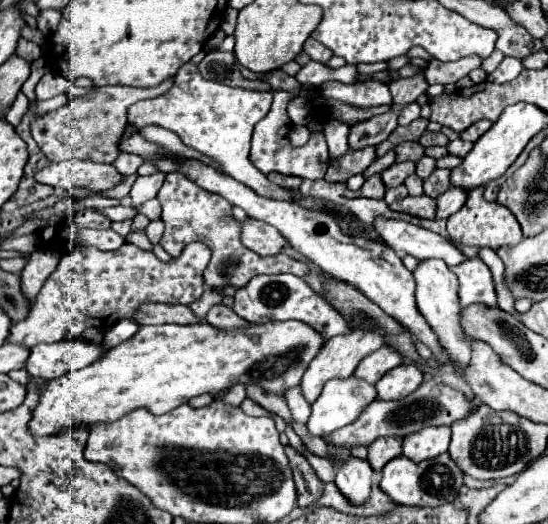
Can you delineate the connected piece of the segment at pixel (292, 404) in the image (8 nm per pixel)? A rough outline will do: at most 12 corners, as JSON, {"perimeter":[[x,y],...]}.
{"perimeter":[[301,385],[287,389],[285,399],[293,417],[307,423],[311,405]]}

